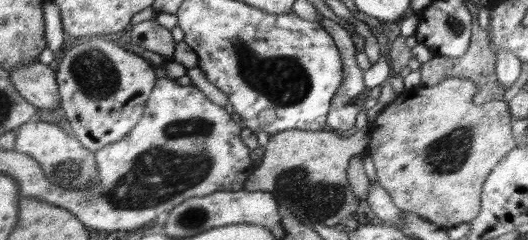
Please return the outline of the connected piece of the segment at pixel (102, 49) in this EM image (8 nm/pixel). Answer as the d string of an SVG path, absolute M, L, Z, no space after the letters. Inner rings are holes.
M91 39L66 51L55 72L55 77L63 110L63 115L58 119L68 121L75 138L85 149L94 152L124 139L129 134L131 128L135 127L141 119L145 102L149 99L149 94L158 79L150 62L137 54L133 55L131 50L125 51L123 47L115 45L109 39Z

